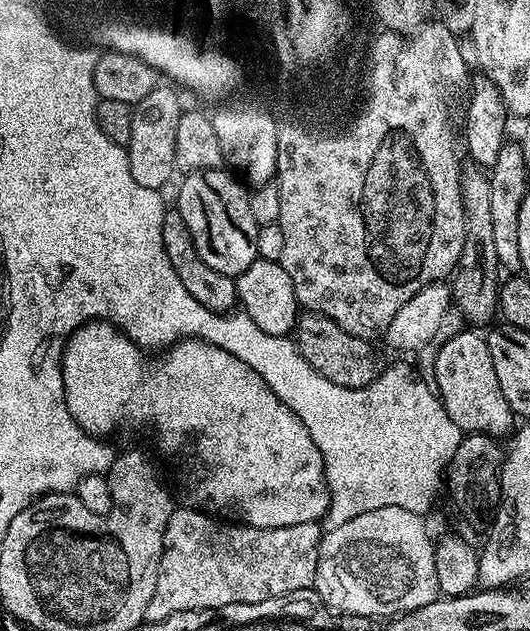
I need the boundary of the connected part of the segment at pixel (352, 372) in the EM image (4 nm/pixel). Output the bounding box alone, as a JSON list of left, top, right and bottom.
[294,311,378,387]

